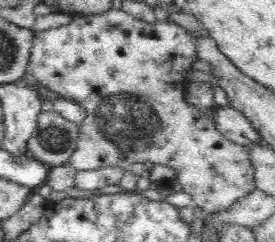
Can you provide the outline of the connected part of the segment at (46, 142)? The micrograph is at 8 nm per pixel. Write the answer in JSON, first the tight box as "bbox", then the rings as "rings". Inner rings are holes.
{"bbox":[26,109,81,168],"rings":[[[54,109],[43,110],[26,148],[49,168],[66,165],[76,148],[80,127],[81,124],[65,119]]]}

